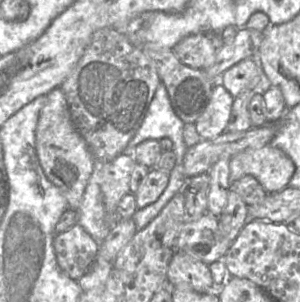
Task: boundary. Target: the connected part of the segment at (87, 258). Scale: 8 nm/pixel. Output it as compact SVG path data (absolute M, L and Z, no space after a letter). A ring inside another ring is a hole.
M79 224L56 235L53 245L59 267L76 281L92 268L99 252L98 243Z

